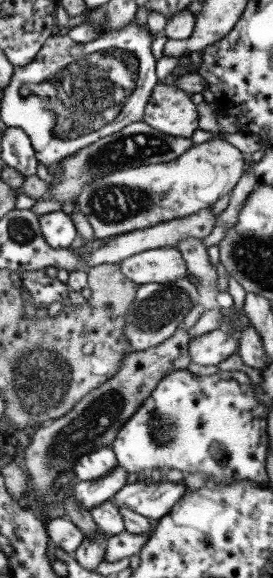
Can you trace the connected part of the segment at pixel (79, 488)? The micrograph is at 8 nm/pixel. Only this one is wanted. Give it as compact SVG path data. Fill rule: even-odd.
M118 465L102 478L76 481L73 486L74 500L89 512L94 505L111 498L126 484L126 472Z

